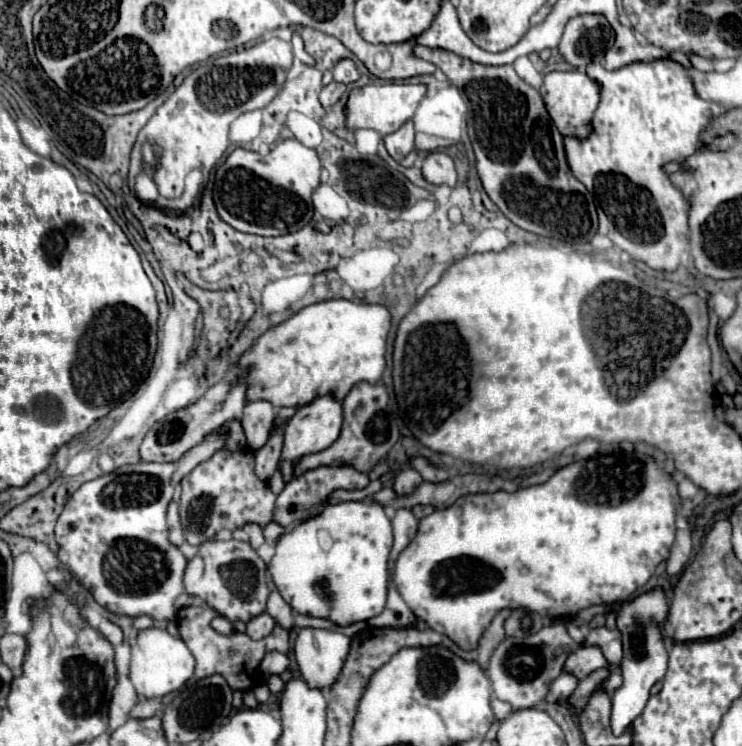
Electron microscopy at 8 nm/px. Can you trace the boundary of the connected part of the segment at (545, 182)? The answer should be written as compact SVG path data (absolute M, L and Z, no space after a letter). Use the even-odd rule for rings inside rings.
M413 46L413 54L439 66L465 92L473 112L473 150L477 174L487 196L519 228L565 242L587 242L597 232L593 194L575 178L565 158L563 136L551 122L541 94L523 82L513 66L483 66L449 50ZM489 78L489 80L483 80ZM573 194L573 198L549 198Z

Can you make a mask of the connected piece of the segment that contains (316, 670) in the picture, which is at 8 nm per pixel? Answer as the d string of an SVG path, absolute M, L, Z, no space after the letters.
M301 628L295 638L295 658L309 686L331 686L349 652L349 638L331 630Z

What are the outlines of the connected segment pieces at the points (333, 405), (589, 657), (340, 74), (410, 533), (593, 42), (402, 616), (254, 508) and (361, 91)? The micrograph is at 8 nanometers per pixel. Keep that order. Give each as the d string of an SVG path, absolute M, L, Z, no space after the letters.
M333 394L319 396L295 412L295 416L285 424L285 444L283 444L281 464L279 464L285 482L291 480L291 466L295 458L301 458L303 454L313 454L331 446L331 442L335 442L341 434L341 424L343 424L343 406L339 400L335 400Z
M579 646L575 652L569 654L565 662L565 670L571 670L571 674L575 674L579 680L605 666L607 660L599 646Z
M341 60L335 68L333 68L333 80L341 82L341 84L353 84L359 78L359 72L353 64L353 60Z
M399 508L395 512L393 518L393 534L395 534L395 542L393 542L393 550L391 550L391 564L397 558L397 554L411 542L411 538L417 534L417 518L409 508Z
M585 14L571 18L559 42L559 52L575 68L583 70L601 50L615 42L613 28L601 14Z
M391 586L385 610L379 616L371 618L367 624L375 626L375 628L403 628L403 626L413 626L415 624L415 614L409 610L409 606L403 602L403 598L397 594L397 590Z
M219 450L181 480L179 518L185 540L193 546L215 538L215 534L223 528L235 530L247 522L255 522L259 526L269 524L273 520L273 504L275 494L271 492L269 482L261 482L255 474L253 452Z
M369 84L363 88L355 88L347 100L347 126L357 128L373 128L377 132L391 134L399 130L407 120L413 118L421 98L427 94L427 86L423 84Z

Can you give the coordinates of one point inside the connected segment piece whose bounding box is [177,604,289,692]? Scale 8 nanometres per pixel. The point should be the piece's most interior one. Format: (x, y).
(235, 656)

